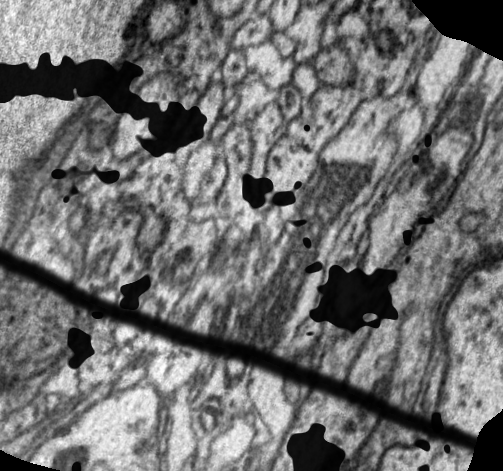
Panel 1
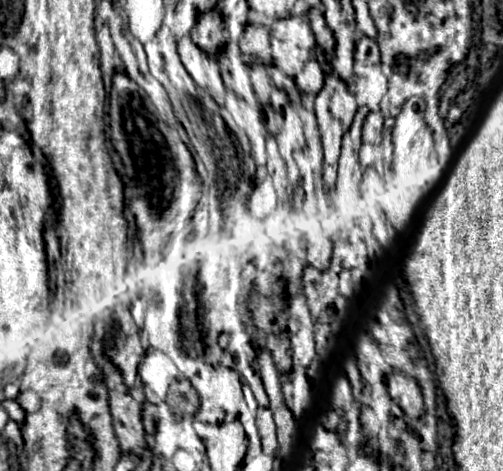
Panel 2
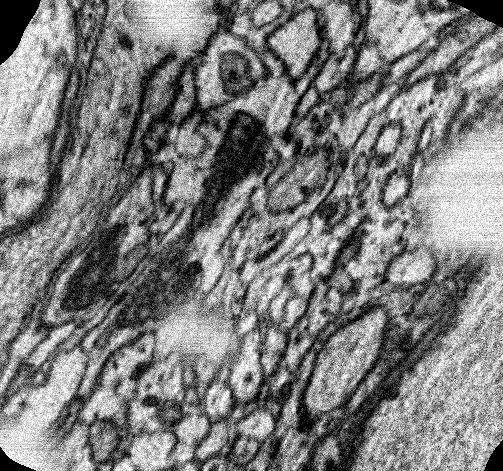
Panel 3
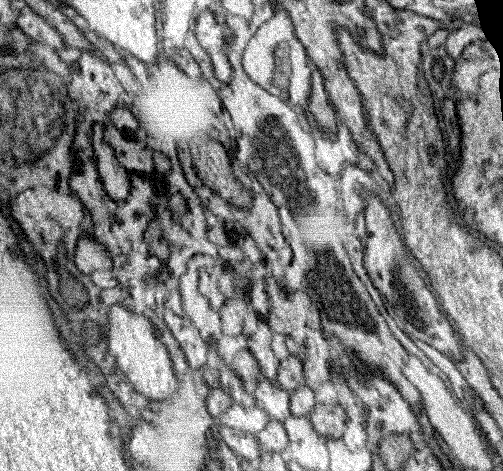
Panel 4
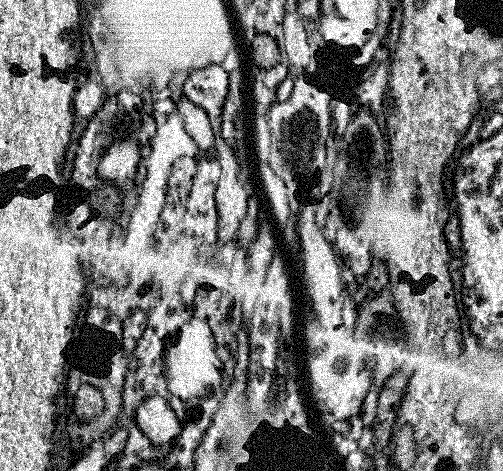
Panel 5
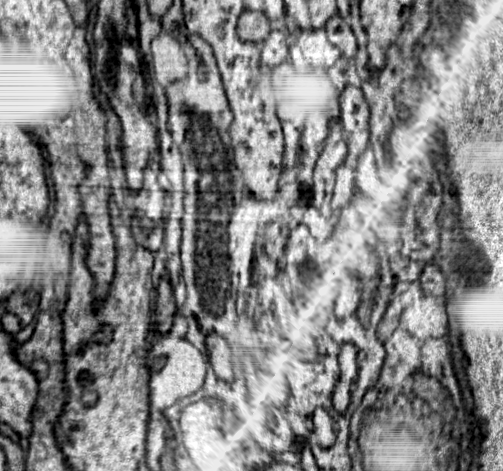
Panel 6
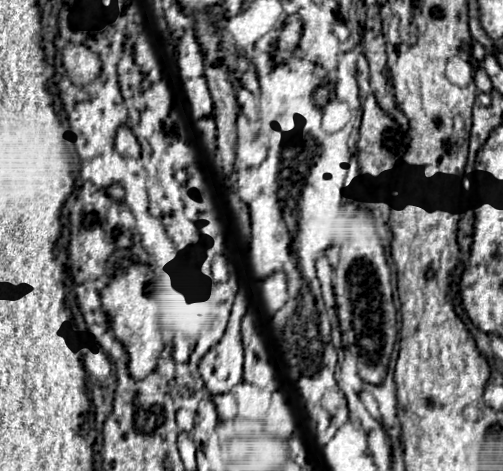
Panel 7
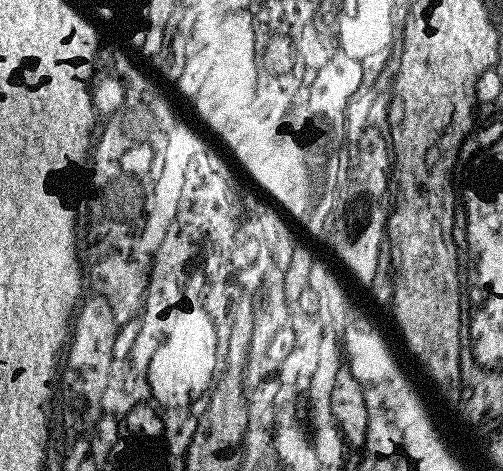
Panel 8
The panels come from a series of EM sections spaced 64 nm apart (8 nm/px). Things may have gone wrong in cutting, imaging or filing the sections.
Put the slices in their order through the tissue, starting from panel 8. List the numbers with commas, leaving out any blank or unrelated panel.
8, 5, 7, 2, 3, 4, 1, 6

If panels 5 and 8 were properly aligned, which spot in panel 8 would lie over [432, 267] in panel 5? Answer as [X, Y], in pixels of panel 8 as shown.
[438, 271]

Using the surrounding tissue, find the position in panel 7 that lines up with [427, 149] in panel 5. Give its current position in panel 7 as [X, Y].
[437, 324]

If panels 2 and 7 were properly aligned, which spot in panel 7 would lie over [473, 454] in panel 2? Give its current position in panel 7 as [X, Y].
[16, 16]

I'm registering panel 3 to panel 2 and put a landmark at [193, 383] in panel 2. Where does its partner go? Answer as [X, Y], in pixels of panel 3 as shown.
[243, 88]

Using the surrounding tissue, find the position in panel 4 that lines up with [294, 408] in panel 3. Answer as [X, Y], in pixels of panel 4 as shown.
[188, 395]

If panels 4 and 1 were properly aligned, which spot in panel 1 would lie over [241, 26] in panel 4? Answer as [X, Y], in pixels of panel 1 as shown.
[248, 418]

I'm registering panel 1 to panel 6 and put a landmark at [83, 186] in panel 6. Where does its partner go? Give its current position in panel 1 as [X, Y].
[417, 286]

